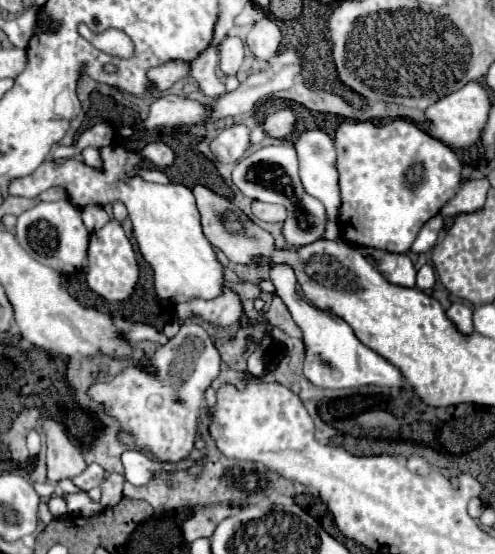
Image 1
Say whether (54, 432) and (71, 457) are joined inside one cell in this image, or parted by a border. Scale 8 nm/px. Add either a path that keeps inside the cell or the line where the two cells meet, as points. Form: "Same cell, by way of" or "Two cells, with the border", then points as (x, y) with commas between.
Same cell, by way of (58, 445)

